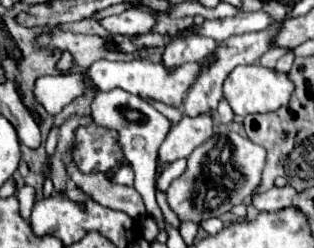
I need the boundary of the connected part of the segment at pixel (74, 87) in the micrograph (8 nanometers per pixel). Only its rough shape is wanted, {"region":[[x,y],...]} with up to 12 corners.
{"region":[[84,75],[40,77],[36,99],[56,115],[84,93]]}

